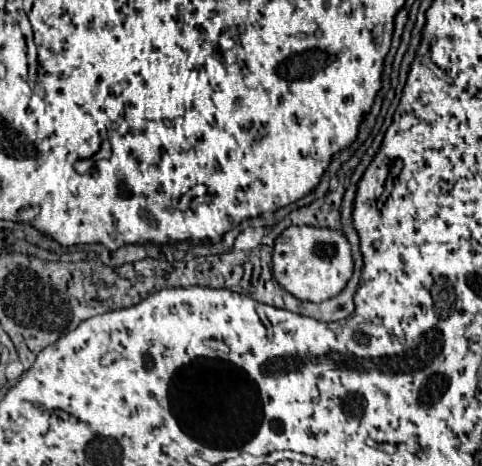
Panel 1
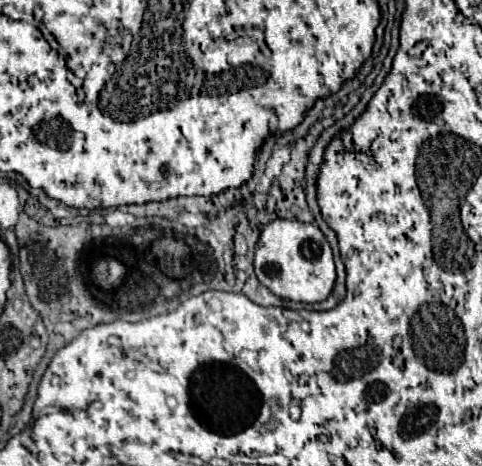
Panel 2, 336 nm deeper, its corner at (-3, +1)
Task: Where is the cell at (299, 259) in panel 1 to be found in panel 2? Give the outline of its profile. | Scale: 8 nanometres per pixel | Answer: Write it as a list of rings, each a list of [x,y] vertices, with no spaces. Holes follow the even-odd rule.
[[[274,220],[262,230],[254,252],[254,272],[272,294],[292,302],[322,302],[336,280],[328,240],[318,226],[300,220]]]

